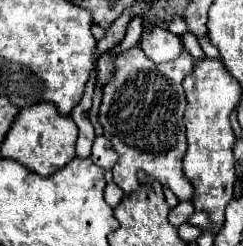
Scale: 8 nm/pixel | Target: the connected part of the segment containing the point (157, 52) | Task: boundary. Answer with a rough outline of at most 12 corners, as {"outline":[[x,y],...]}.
{"outline":[[156,28],[142,34],[140,48],[154,64],[184,50],[182,40]]}

